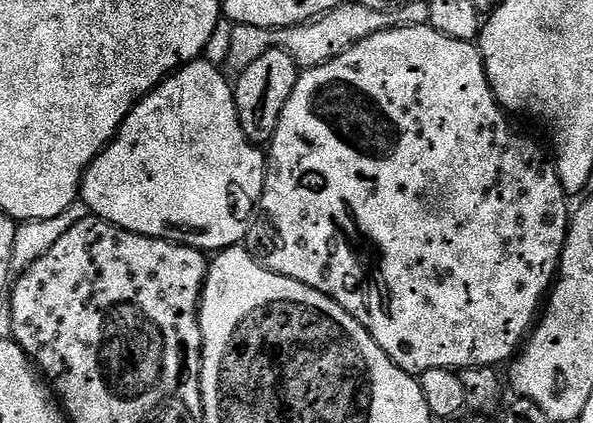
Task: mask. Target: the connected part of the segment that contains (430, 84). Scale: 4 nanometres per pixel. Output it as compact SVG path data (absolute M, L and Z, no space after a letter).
M428 24L423 26L408 26L407 28L395 28L387 32L379 32L375 36L367 36L359 40L347 52L327 60L310 70L301 70L297 76L295 92L291 92L291 100L283 108L279 116L279 124L275 128L275 136L267 146L267 169L265 172L265 191L261 193L259 203L259 214L265 217L269 230L273 233L273 242L261 242L254 250L251 250L252 257L262 266L269 269L270 274L278 274L288 281L307 284L310 290L323 292L326 298L332 298L336 305L343 307L356 322L363 324L363 328L373 337L382 354L385 354L389 361L394 362L399 370L404 370L406 375L420 376L431 368L443 368L444 370L470 370L476 366L500 367L501 362L508 363L518 353L519 347L526 341L547 295L558 276L558 266L561 262L561 253L564 248L564 240L568 234L569 219L571 215L571 203L567 197L563 184L557 175L557 167L550 155L545 154L529 138L520 138L515 131L509 127L510 115L502 110L497 104L497 97L487 80L485 62L481 59L481 51L474 43L455 40L451 36L443 36Z

